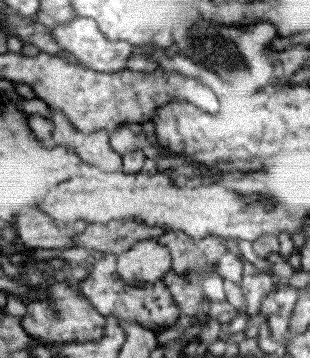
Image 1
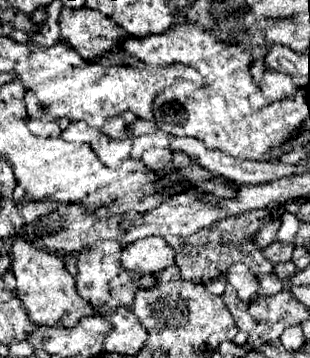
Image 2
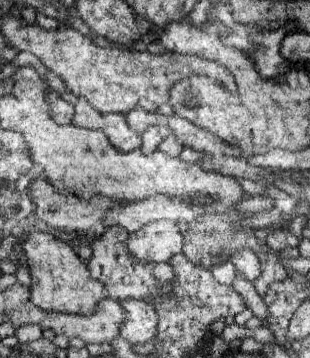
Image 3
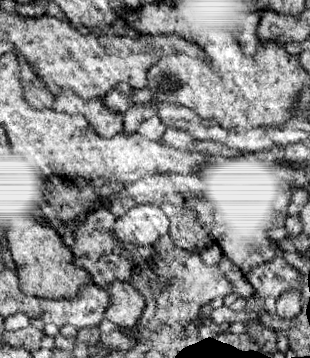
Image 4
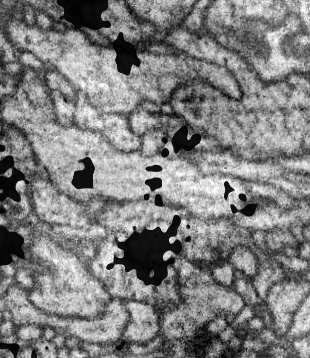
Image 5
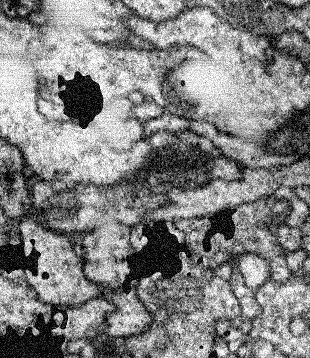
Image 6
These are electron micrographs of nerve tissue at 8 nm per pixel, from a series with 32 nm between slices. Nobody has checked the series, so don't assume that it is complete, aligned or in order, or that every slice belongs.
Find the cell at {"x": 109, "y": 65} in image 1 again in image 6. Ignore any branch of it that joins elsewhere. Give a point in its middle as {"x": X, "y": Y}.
{"x": 103, "y": 17}

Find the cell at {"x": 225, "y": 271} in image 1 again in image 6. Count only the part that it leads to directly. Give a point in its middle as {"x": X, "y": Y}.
{"x": 256, "y": 271}

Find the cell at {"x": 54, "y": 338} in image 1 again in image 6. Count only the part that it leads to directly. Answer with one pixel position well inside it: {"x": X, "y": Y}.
{"x": 57, "y": 274}

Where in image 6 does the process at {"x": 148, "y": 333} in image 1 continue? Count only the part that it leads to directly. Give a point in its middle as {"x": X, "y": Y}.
{"x": 130, "y": 318}

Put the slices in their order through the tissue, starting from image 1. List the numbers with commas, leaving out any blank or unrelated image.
1, 5, 3, 4, 2, 6

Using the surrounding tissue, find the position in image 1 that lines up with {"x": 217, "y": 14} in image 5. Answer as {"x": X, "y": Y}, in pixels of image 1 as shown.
{"x": 188, "y": 27}

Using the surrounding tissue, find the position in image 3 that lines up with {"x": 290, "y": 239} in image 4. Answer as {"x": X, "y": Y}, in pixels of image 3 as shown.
{"x": 304, "y": 260}

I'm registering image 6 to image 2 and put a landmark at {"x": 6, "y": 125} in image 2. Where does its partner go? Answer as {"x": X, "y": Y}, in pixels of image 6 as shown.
{"x": 17, "y": 106}

